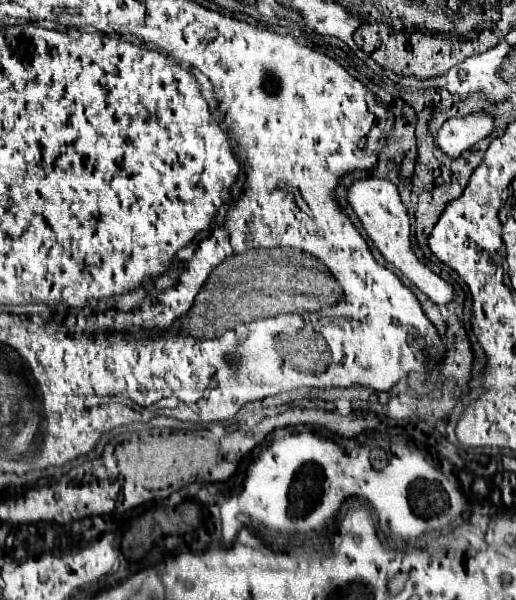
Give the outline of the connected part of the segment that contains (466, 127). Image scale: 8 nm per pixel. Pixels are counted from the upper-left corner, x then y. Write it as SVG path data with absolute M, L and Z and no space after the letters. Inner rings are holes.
M474 112L464 118L450 118L438 130L438 146L452 158L458 158L464 150L480 142L494 132L494 118L486 112Z

